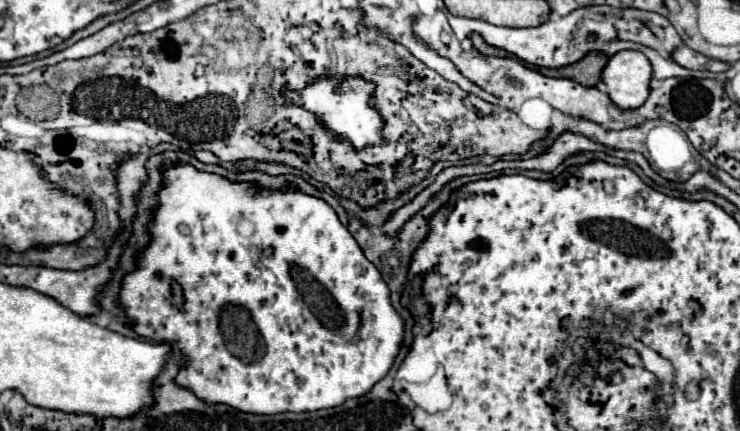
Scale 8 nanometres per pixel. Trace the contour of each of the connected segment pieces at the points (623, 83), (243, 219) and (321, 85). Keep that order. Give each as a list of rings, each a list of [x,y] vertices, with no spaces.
[[[624,50],[610,58],[602,72],[602,82],[608,86],[608,96],[622,110],[638,108],[650,94],[652,66],[638,50]]]
[[[176,164],[172,168],[168,168],[164,172],[164,188],[160,190],[160,208],[154,212],[154,222],[150,224],[150,232],[152,232],[152,244],[146,248],[146,252],[142,254],[140,258],[140,268],[132,274],[128,274],[122,282],[122,290],[120,290],[120,302],[124,306],[124,312],[128,318],[134,320],[132,328],[136,330],[138,336],[144,336],[144,338],[162,338],[162,342],[176,342],[178,348],[190,358],[188,366],[184,370],[178,372],[176,380],[180,380],[180,384],[184,384],[184,388],[192,388],[192,392],[196,392],[196,396],[204,396],[204,400],[208,400],[208,404],[228,404],[240,412],[250,412],[250,414],[280,414],[280,412],[314,412],[314,410],[322,410],[322,408],[334,408],[334,406],[340,406],[344,404],[346,400],[350,398],[362,398],[366,396],[372,386],[376,382],[380,382],[392,368],[398,352],[400,352],[400,346],[404,342],[404,320],[402,316],[396,312],[396,308],[392,306],[392,300],[390,300],[390,290],[388,286],[384,284],[380,272],[376,270],[376,266],[370,262],[370,260],[364,260],[364,252],[360,252],[360,246],[356,244],[356,240],[350,236],[350,232],[340,224],[336,212],[320,198],[314,198],[314,196],[306,196],[298,190],[294,190],[292,186],[286,190],[286,192],[280,192],[280,190],[266,190],[266,188],[254,188],[254,184],[234,184],[222,176],[216,176],[216,174],[208,174],[208,172],[200,172],[196,170],[194,166],[190,164]]]
[[[318,76],[312,84],[304,86],[302,90],[290,90],[282,86],[280,94],[286,98],[286,106],[294,104],[314,114],[314,118],[322,124],[324,130],[334,134],[338,142],[348,142],[354,150],[364,150],[366,146],[386,144],[382,136],[384,120],[380,112],[370,106],[370,98],[376,92],[376,84],[362,78],[362,76]]]

